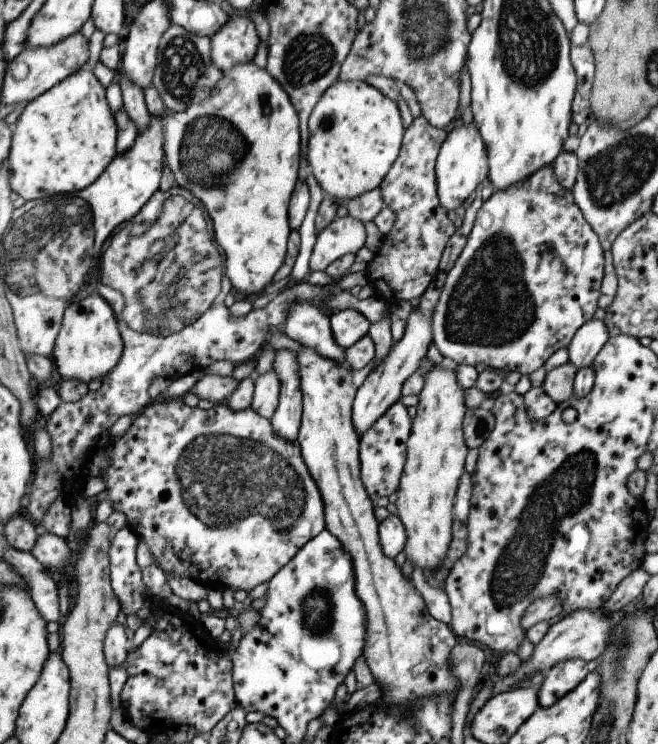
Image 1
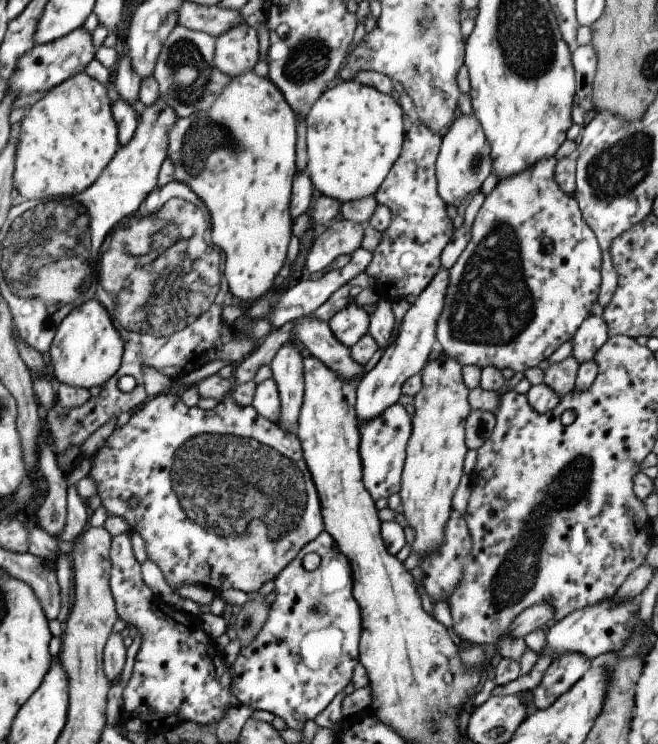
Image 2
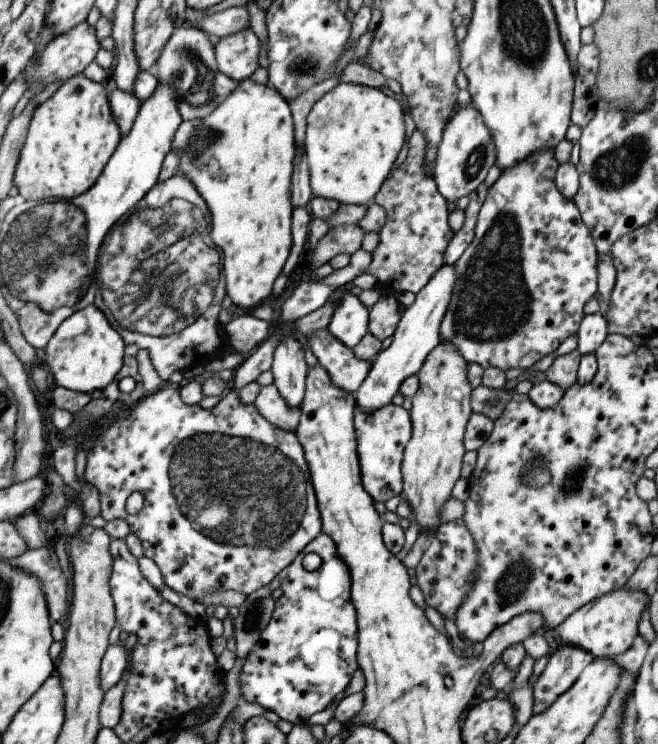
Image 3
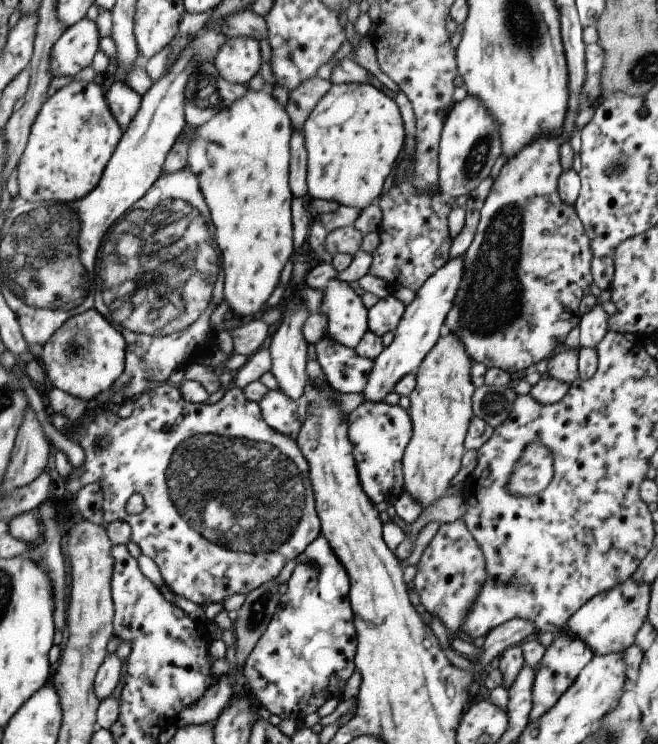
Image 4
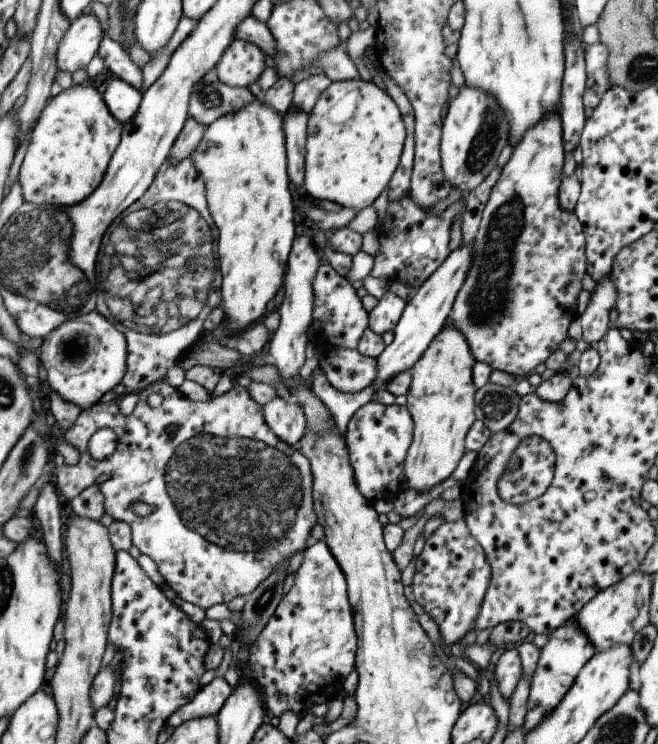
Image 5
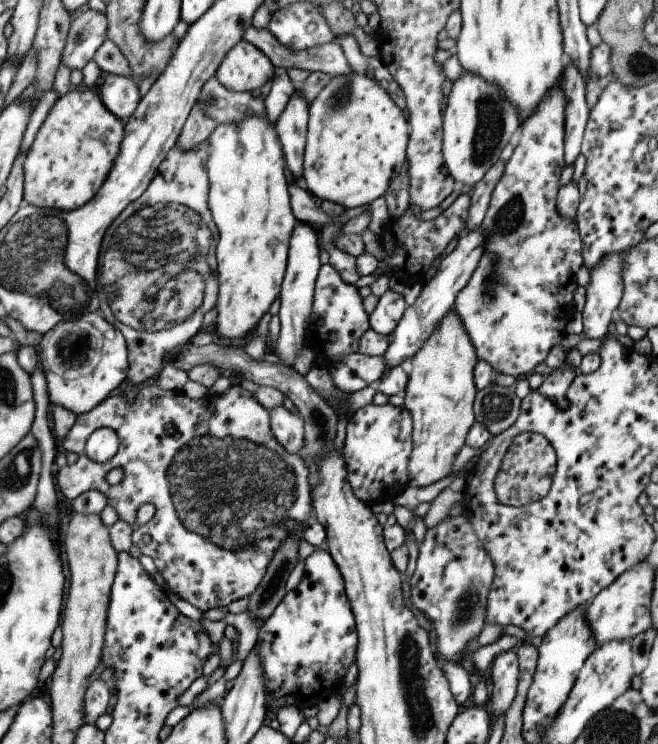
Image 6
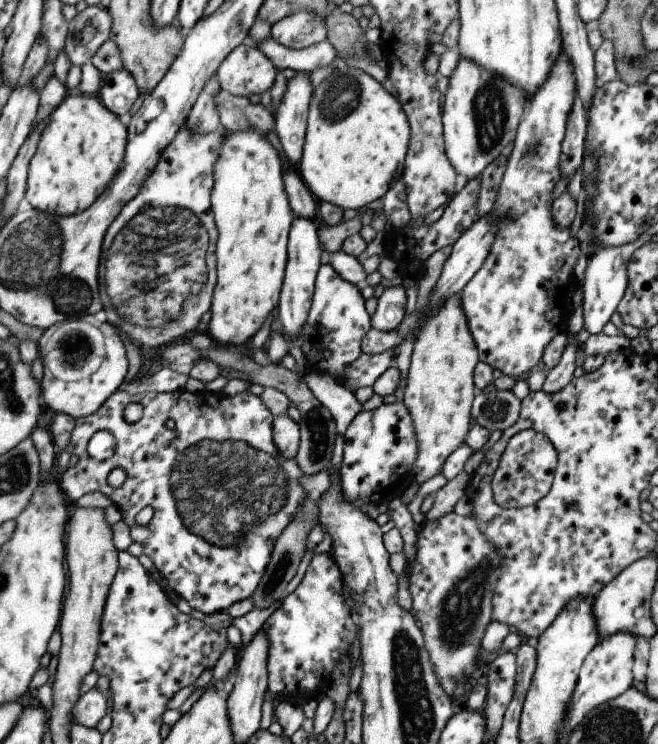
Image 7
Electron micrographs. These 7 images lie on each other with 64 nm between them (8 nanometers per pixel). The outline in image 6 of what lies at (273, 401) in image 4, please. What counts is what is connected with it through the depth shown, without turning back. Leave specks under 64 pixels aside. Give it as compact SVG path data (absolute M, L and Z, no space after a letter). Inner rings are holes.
M283 406L269 409L269 427L275 440L288 452L299 454L302 448L303 423L296 412L292 414Z

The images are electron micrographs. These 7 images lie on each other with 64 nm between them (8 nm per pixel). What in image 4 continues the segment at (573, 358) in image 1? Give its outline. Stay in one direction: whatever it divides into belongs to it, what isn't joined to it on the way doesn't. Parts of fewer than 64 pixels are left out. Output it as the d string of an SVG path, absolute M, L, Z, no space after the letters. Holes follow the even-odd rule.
M603 296L596 298L594 306L580 316L580 321L577 324L579 331L578 344L581 347L594 348L608 331L608 316L603 309L601 309L598 299L601 301L607 300L607 298L603 298Z

